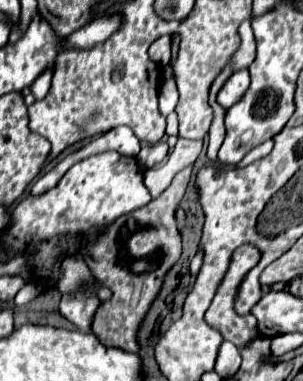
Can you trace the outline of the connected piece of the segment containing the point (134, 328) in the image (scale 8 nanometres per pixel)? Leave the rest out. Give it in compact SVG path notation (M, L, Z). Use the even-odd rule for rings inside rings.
M192 166L184 168L180 174L174 176L172 184L164 190L164 196L158 196L144 208L118 218L104 230L104 234L100 234L86 246L86 264L90 266L92 274L112 290L112 298L100 304L92 322L92 332L108 346L118 346L126 352L140 350L140 326L164 284L168 270L182 256L182 236L176 224L176 208L184 198L190 174Z

